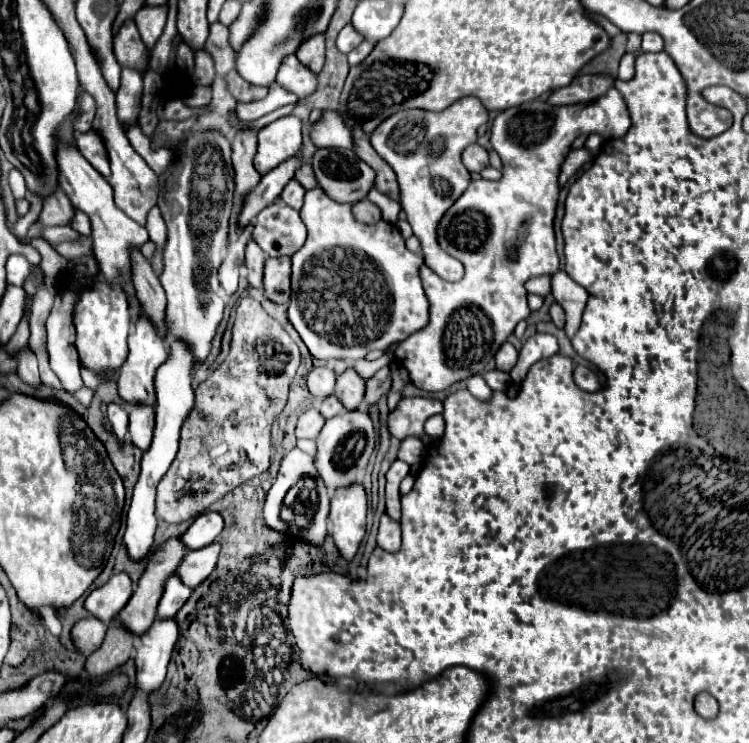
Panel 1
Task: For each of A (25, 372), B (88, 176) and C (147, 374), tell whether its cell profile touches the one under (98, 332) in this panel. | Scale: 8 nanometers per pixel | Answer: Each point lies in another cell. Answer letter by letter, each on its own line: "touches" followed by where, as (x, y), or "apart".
A: apart
B: touches (120, 291)
C: touches (127, 346)

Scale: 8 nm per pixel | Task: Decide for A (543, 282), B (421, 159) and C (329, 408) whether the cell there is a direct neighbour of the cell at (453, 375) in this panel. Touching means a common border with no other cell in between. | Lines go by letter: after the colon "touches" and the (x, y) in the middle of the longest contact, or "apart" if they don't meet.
A: touches (533, 277)
B: touches (445, 250)
C: apart

